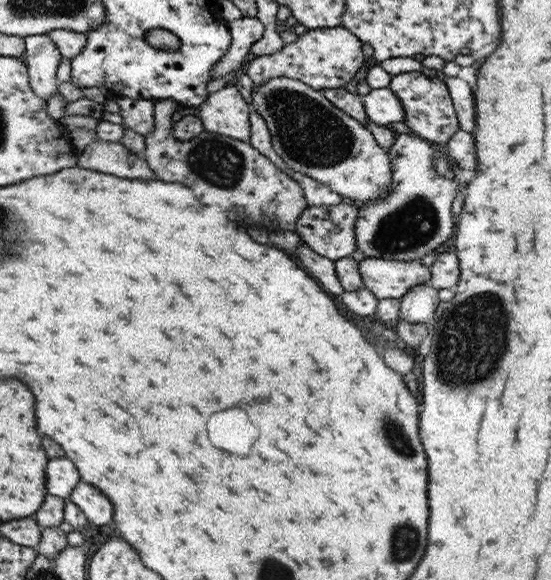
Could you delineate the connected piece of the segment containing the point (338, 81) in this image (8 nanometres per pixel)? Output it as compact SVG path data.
M338 26L307 29L306 33L297 37L297 41L285 43L281 51L248 58L245 71L253 80L253 87L263 86L268 80L274 78L288 78L322 91L323 89L345 88L363 67L370 70L379 63L379 60L367 59L363 55L362 42L352 34L352 31Z

